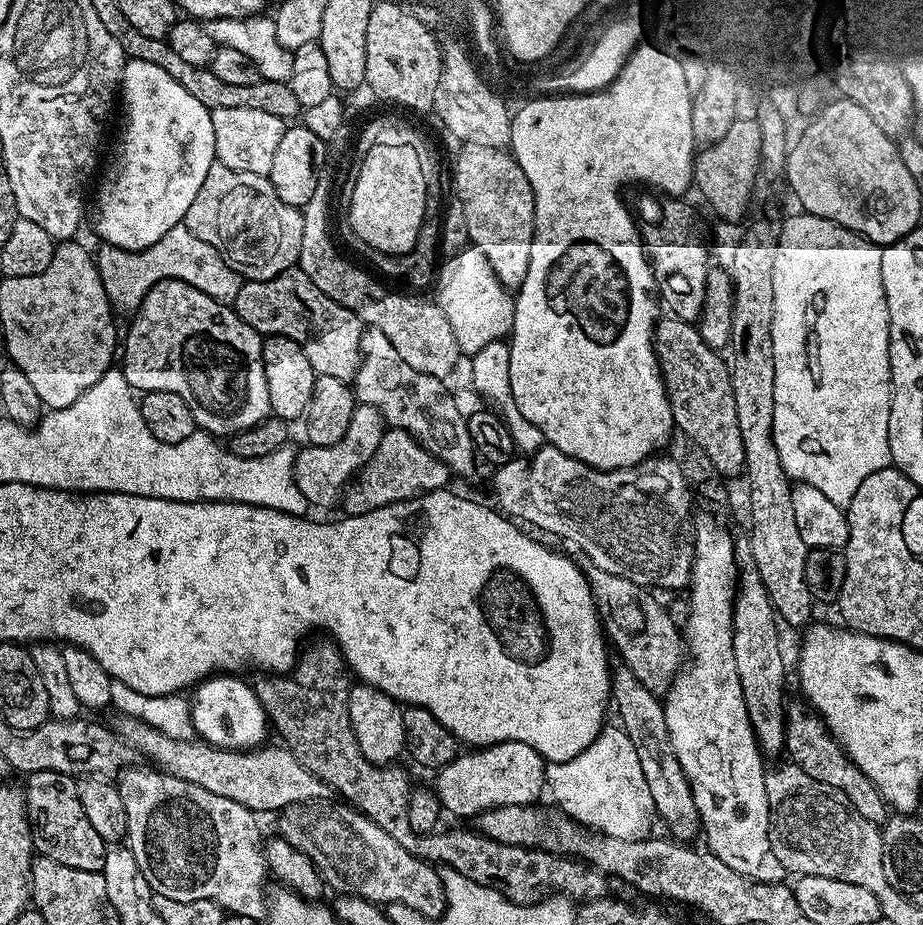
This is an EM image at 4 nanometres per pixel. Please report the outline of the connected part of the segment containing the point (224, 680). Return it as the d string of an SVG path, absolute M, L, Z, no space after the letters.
M213 674L195 685L190 696L192 727L195 735L215 748L247 750L261 747L270 736L270 721L258 702L251 683L236 674Z

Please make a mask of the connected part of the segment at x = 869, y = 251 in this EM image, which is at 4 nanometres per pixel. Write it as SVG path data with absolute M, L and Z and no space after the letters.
M799 214L792 216L783 225L778 228L778 254L774 254L774 322L772 323L772 333L774 334L774 446L778 446L778 458L782 458L782 466L786 474L793 481L803 482L810 486L818 486L830 502L846 506L854 498L854 490L874 474L874 470L882 470L892 464L892 455L890 454L890 406L892 405L892 375L890 374L890 314L886 306L886 290L882 290L882 254L884 248L881 245L873 244L870 240L865 240L863 236L848 231L846 228L835 224L833 220L823 220L820 216L809 216Z

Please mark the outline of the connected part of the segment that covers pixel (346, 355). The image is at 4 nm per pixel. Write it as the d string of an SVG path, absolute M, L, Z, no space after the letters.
M299 267L287 268L269 280L244 280L234 301L234 311L246 326L265 337L285 336L298 342L317 376L355 381L362 359L360 340L366 325L349 308L322 294Z

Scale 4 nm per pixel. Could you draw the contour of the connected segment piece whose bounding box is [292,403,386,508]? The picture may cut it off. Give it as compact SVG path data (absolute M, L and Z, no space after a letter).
M357 403L354 414L350 418L350 426L334 446L304 446L296 454L292 473L296 479L298 490L308 499L309 505L328 508L341 499L346 485L355 477L360 469L374 458L378 446L386 431L384 419L379 410L369 404Z

